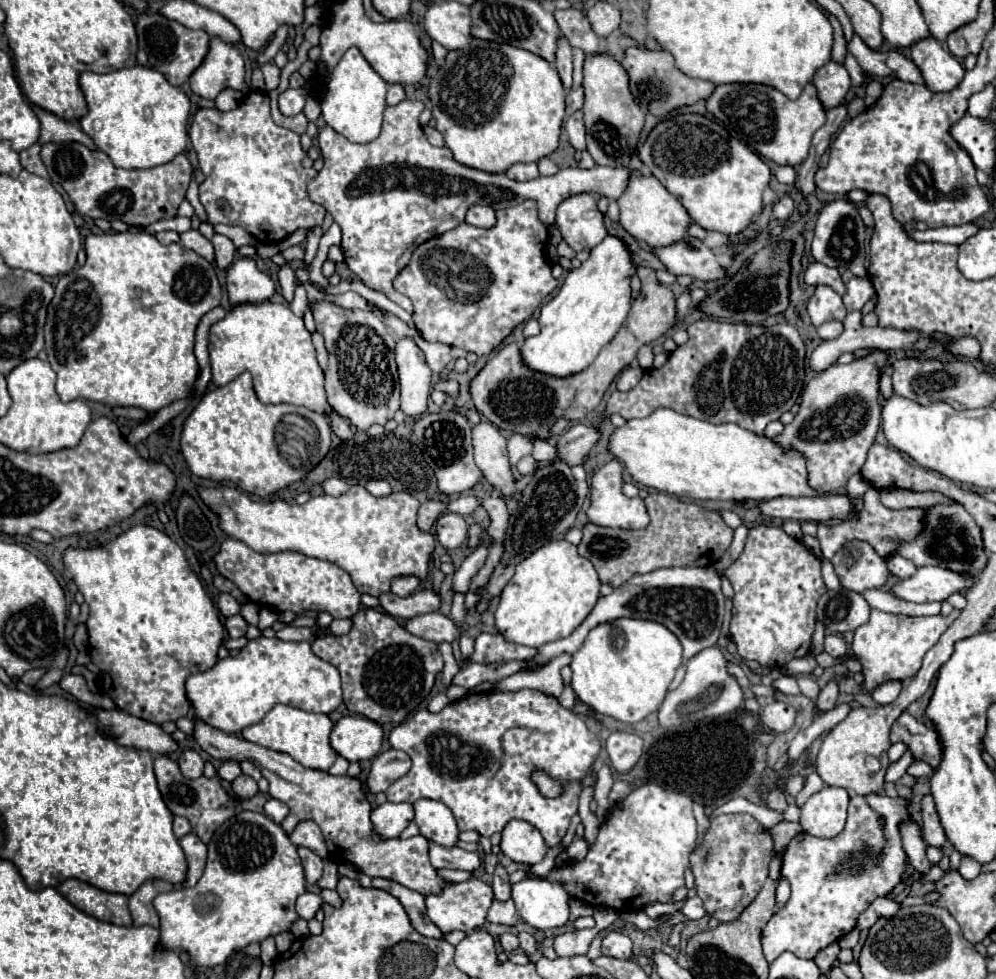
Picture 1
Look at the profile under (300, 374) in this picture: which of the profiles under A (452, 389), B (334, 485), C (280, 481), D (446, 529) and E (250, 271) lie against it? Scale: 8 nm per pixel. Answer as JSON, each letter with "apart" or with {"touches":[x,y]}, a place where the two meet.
{"A":"apart","B":"apart","C":{"touches":[267,403]},"D":"apart","E":{"touches":[251,303]}}

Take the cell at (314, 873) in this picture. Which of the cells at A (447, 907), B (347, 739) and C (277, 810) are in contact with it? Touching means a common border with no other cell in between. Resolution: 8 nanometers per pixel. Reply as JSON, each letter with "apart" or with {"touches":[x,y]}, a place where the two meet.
{"A":"apart","B":"apart","C":"apart"}

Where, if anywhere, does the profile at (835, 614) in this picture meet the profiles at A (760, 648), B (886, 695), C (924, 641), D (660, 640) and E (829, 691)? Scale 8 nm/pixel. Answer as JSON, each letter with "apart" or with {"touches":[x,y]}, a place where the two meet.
{"A":{"touches":[817,602]},"B":"apart","C":{"touches":[864,623]},"D":"apart","E":"apart"}

